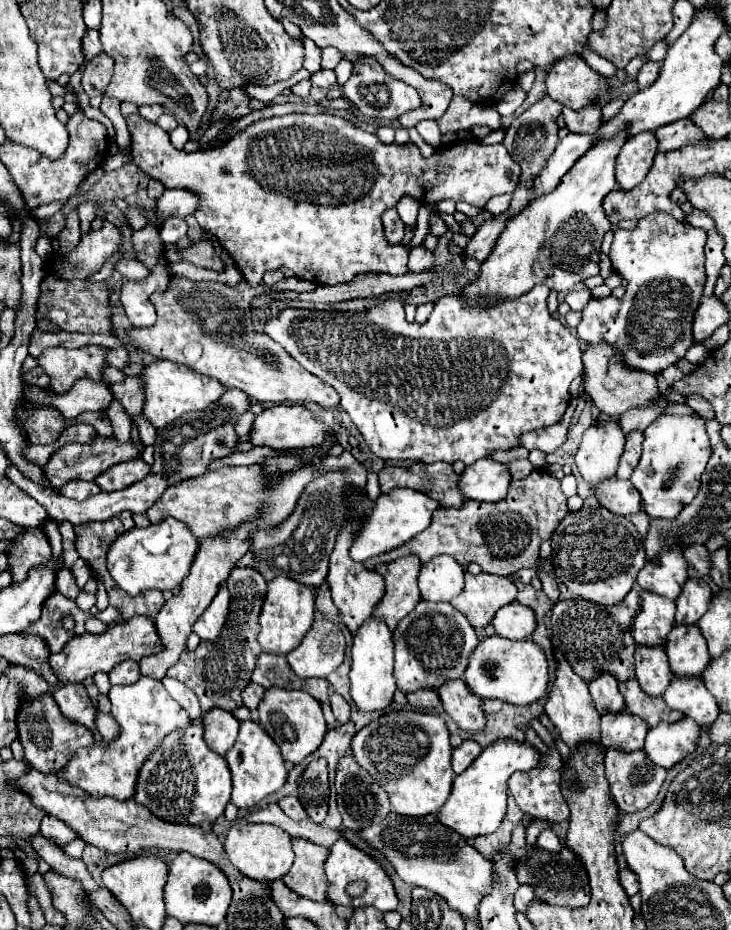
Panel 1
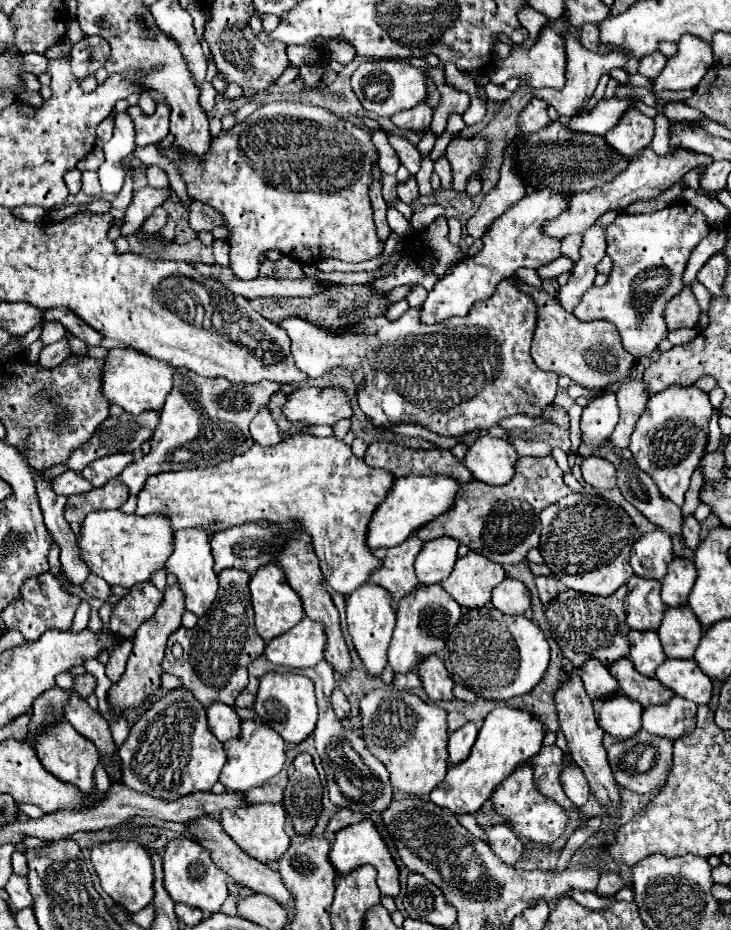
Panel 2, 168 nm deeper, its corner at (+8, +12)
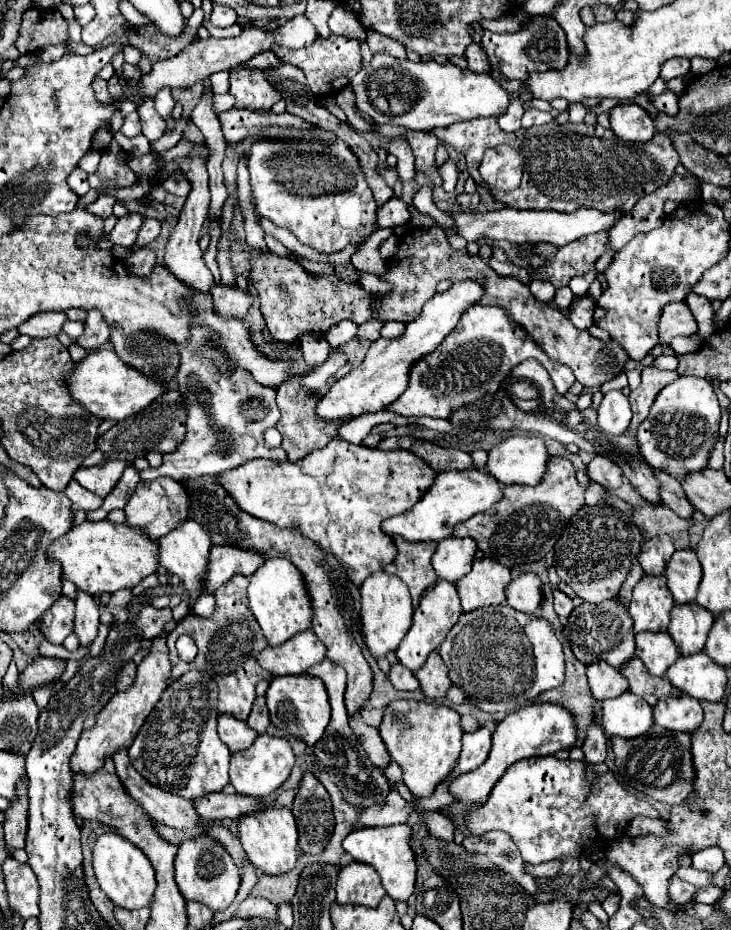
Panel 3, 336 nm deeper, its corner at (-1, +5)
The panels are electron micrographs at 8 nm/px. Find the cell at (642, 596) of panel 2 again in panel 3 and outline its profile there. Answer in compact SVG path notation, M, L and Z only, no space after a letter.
M643 576L633 588L633 600L629 604L635 632L665 632L673 606L673 596L665 588L665 576Z

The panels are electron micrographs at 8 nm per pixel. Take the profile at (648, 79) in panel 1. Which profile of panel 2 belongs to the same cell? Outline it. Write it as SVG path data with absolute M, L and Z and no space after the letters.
M656 51L656 53L648 55L648 57L644 57L644 61L640 61L640 69L638 69L638 73L642 73L644 77L654 79L654 77L660 75L660 71L662 71L664 65L666 65L666 61L668 61L668 57L662 55L660 51Z

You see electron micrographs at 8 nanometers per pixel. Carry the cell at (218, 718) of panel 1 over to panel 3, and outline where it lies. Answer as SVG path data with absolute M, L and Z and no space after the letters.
M219 716L219 738L229 746L231 752L239 752L253 744L257 732L253 732L243 720L233 716Z

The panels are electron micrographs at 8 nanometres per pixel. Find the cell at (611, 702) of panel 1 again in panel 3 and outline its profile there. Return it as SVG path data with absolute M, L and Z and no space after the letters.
M595 662L595 664L587 666L587 678L589 678L591 694L599 702L617 698L623 692L627 692L625 676L621 676L621 672L617 668L611 668L605 662Z

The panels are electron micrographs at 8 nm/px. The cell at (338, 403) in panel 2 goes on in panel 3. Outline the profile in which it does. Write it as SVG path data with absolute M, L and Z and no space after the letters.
M465 280L455 282L447 292L435 294L425 306L423 312L407 324L405 332L399 338L379 338L371 344L365 360L351 370L347 376L337 380L317 402L317 416L323 420L345 420L345 418L359 418L369 412L379 412L391 402L395 402L407 388L409 370L411 366L425 354L433 352L443 338L455 330L461 316L467 308L475 306L483 296L483 290L477 282Z

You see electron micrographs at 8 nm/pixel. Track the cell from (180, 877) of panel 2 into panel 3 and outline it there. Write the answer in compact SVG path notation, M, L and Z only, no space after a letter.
M201 834L197 838L191 838L179 844L179 852L175 858L175 882L185 900L201 902L213 912L221 912L233 902L241 876L231 856L225 852L225 848L215 840L211 840L209 836Z

